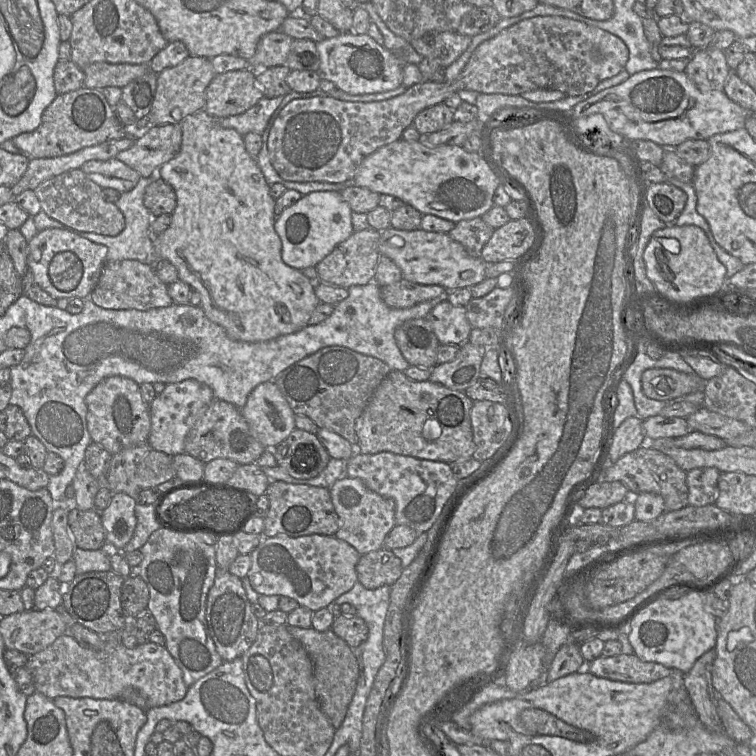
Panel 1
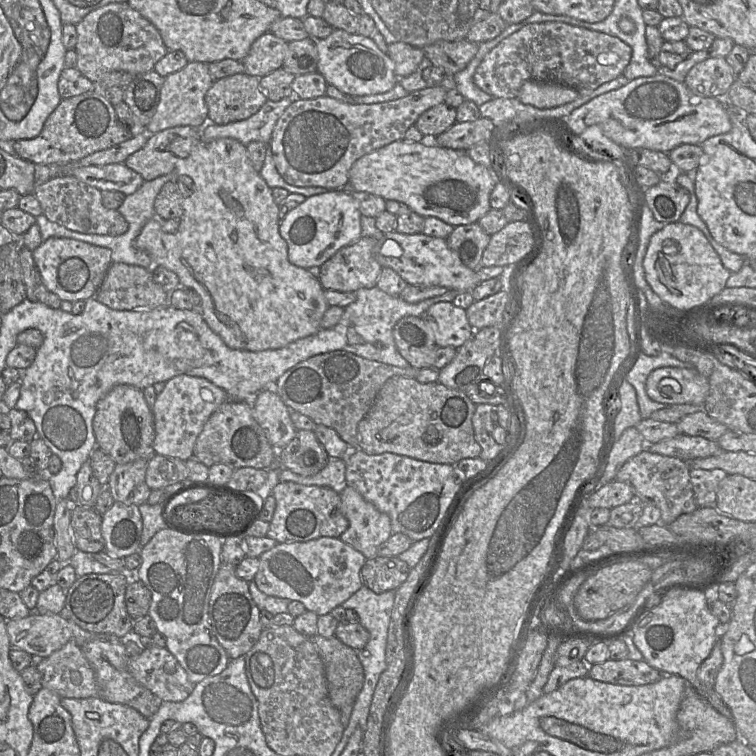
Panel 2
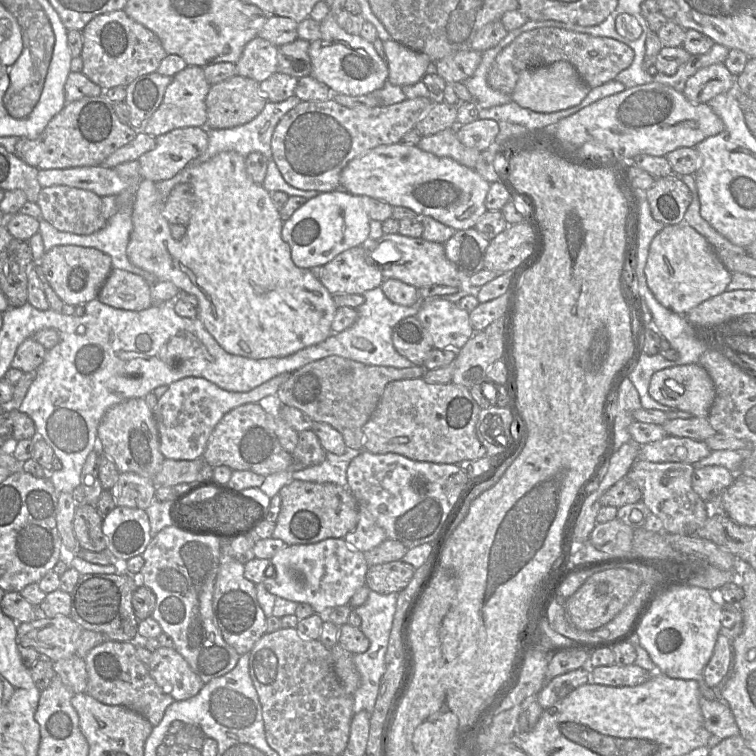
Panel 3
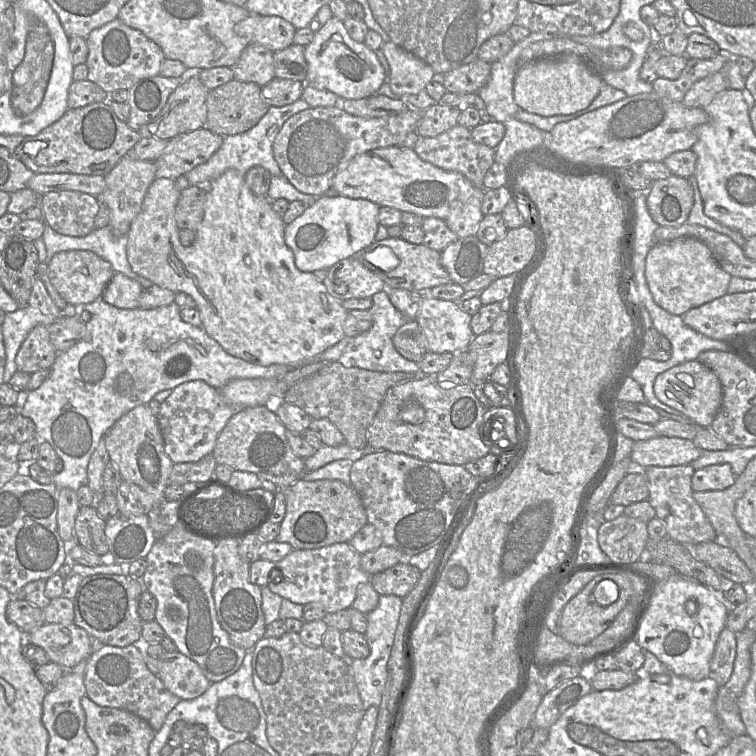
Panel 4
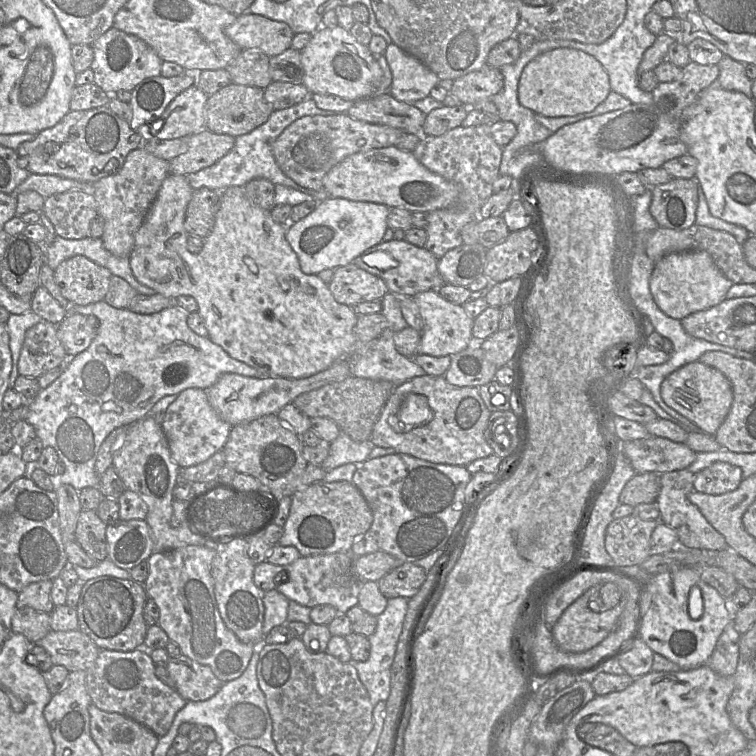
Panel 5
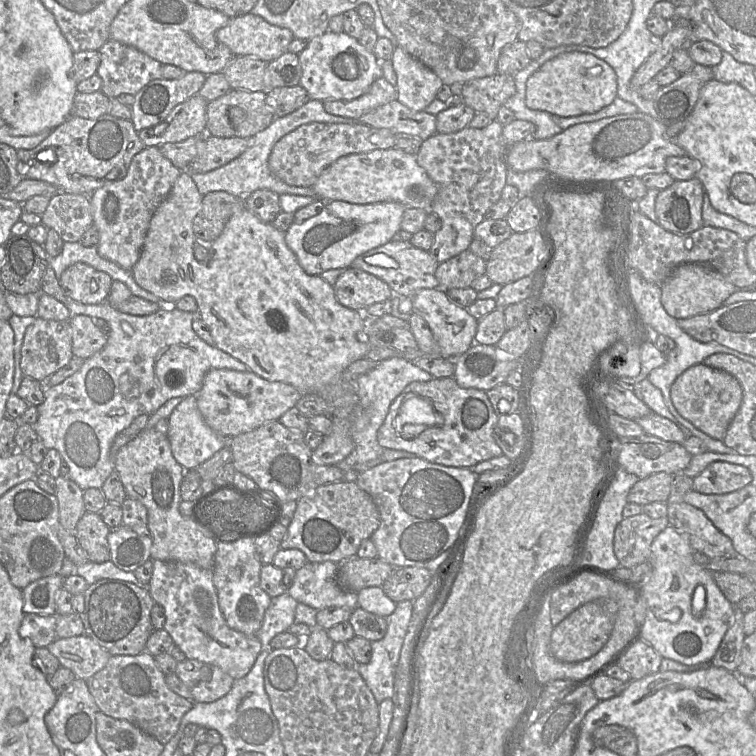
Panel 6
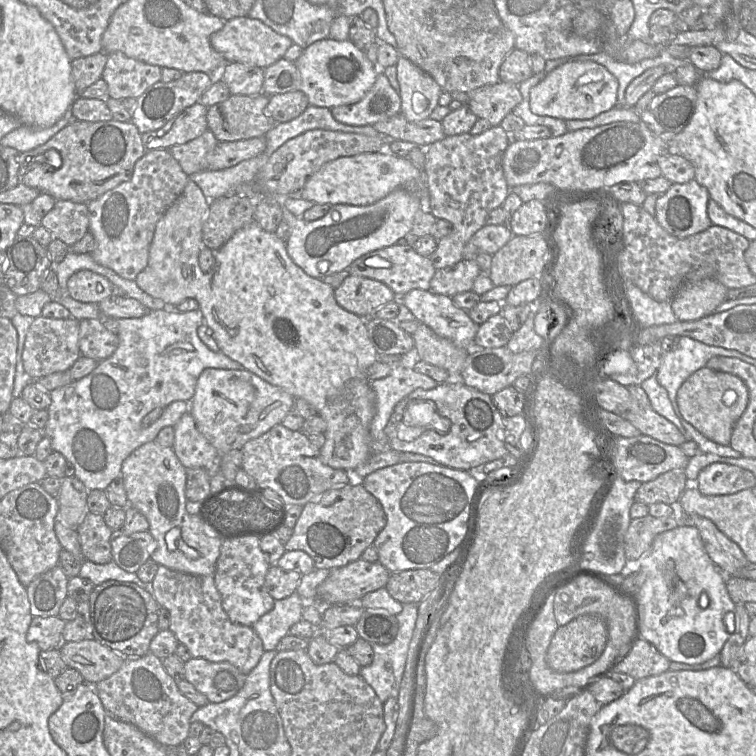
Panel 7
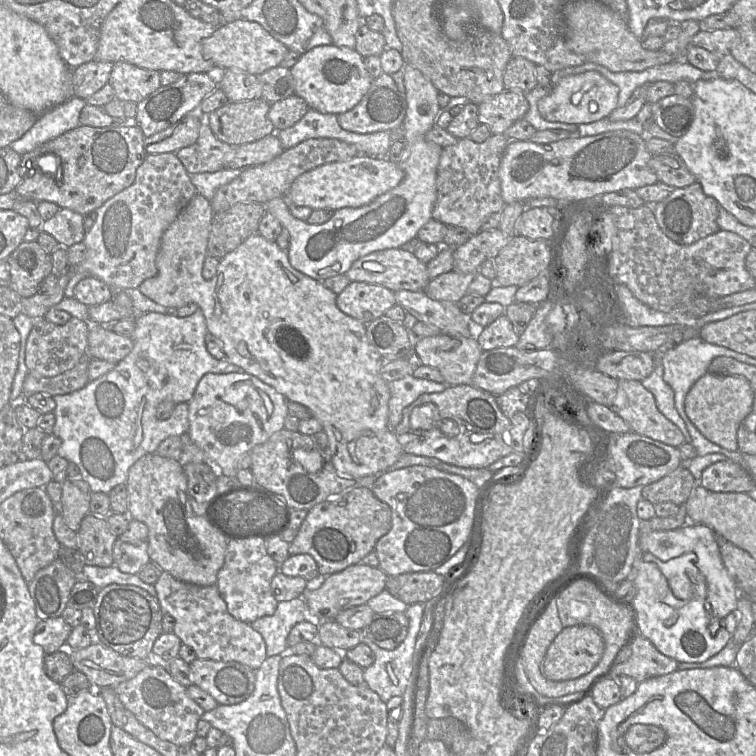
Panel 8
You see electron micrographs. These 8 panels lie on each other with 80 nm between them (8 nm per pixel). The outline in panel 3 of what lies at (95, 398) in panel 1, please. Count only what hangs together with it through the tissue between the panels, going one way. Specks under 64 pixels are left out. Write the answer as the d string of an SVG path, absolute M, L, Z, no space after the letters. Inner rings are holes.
M143 398L129 399L110 408L98 426L97 435L101 452L113 461L120 473L132 472L153 481L165 458L160 452L154 414Z

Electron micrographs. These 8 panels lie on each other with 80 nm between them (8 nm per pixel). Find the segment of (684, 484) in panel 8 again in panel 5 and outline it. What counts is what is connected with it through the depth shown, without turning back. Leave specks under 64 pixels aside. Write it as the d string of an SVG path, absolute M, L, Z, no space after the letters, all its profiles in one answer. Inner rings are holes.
M658 472L636 473L624 486L620 504L636 506L656 501L661 489L661 474Z

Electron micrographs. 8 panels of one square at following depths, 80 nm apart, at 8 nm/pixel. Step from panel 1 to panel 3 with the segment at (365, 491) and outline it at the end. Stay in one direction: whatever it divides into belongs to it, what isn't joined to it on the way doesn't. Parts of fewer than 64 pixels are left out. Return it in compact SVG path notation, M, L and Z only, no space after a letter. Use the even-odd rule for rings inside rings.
M359 508L356 528L344 537L348 545L361 552L367 552L387 539L385 530L377 524L372 515Z

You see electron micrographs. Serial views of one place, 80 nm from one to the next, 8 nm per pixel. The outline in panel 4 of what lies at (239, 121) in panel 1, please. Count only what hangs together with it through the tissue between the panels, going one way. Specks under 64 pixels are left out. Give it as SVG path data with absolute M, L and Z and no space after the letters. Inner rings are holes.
M302 98L285 106L270 106L267 113L260 121L246 132L223 136L221 147L212 157L186 173L186 178L190 185L207 186L213 180L221 176L229 169L235 169L242 174L254 166L262 166L270 172L272 176L280 176L282 172L273 155L273 142L282 128L283 124L294 114L310 108L310 105Z

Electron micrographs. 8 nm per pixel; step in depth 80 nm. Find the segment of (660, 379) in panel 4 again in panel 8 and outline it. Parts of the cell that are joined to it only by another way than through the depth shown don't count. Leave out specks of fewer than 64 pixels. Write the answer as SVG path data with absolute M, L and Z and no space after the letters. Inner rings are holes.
M706 372L690 388L684 400L684 408L705 438L727 450L737 451L737 430L752 411L753 400L754 392L747 379Z

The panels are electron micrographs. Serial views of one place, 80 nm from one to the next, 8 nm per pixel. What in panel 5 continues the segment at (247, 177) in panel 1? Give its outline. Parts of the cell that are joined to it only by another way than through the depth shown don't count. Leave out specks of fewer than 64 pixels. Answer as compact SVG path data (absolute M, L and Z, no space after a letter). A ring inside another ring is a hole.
M169 174L162 182L156 199L152 203L142 225L135 233L133 249L128 257L129 265L134 277L143 285L152 288L172 300L181 295L192 296L198 304L198 313L202 317L208 330L209 339L223 348L232 358L241 361L268 377L288 379L307 378L333 365L334 362L345 358L357 348L358 338L354 334L358 314L349 306L334 299L328 285L317 275L307 275L302 272L297 254L285 238L286 226L276 223L271 217L271 211L263 210L253 205L245 196L243 187L228 187L221 191L220 207L215 217L215 223L210 234L204 239L204 245L199 253L191 253L187 249L188 233L184 228L187 206L192 198L194 189L184 175Z

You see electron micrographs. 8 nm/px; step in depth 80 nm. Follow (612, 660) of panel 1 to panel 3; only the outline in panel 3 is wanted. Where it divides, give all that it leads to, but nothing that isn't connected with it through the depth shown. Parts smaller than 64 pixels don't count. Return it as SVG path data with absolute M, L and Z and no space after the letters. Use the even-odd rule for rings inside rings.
M637 664L600 666L589 673L588 683L614 687L637 686L652 677L652 674Z

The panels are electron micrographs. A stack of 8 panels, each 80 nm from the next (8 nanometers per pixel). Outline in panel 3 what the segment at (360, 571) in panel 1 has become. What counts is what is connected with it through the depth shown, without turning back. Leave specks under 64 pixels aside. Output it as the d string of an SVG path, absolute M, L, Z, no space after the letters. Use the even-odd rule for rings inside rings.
M402 560L369 566L366 585L379 594L399 593L410 583L415 570Z

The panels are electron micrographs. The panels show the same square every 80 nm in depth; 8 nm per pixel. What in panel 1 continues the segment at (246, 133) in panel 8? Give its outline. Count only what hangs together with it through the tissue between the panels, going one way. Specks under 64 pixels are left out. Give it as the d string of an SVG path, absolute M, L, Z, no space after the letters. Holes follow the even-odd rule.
M251 68L216 74L205 92L205 110L216 119L224 119L244 113L262 97Z

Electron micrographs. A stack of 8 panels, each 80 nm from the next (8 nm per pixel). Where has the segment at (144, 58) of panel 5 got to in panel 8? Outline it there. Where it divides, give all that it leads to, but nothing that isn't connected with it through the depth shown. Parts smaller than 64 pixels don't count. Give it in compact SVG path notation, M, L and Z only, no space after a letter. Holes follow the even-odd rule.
M118 61L113 63L108 84L119 101L138 103L161 86L161 72Z

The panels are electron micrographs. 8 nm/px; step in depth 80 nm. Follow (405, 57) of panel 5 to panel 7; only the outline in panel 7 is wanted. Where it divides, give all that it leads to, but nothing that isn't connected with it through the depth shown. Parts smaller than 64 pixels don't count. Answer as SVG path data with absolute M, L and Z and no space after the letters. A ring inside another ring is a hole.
M399 56L396 70L400 85L401 113L409 121L430 118L439 104L441 87L429 74L404 56Z

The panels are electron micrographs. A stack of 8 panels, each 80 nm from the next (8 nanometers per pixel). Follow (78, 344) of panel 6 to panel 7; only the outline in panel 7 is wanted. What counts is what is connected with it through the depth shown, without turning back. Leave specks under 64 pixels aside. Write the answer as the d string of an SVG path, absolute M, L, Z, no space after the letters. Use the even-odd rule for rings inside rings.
M97 319L79 321L79 348L81 356L97 361L109 358L117 349L117 334L108 331Z

